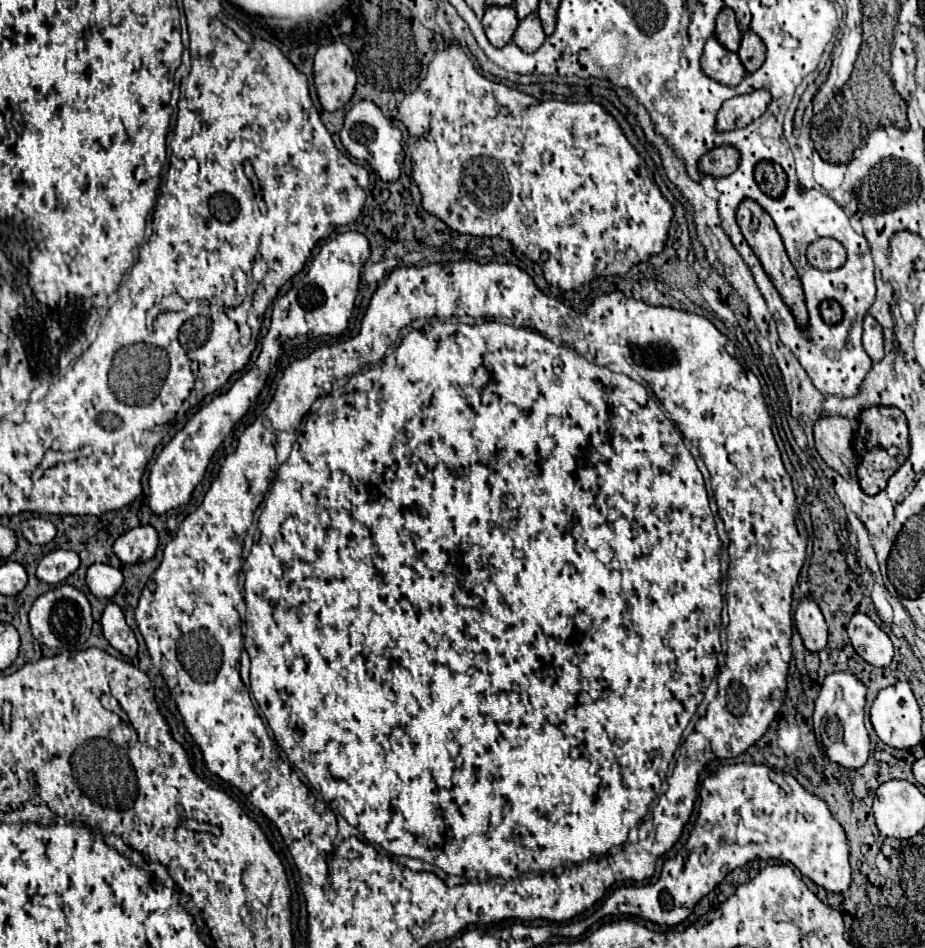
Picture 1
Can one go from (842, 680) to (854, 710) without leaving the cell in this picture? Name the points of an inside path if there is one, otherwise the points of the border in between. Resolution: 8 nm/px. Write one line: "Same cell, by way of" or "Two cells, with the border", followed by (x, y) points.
Same cell, by way of (847, 693)

